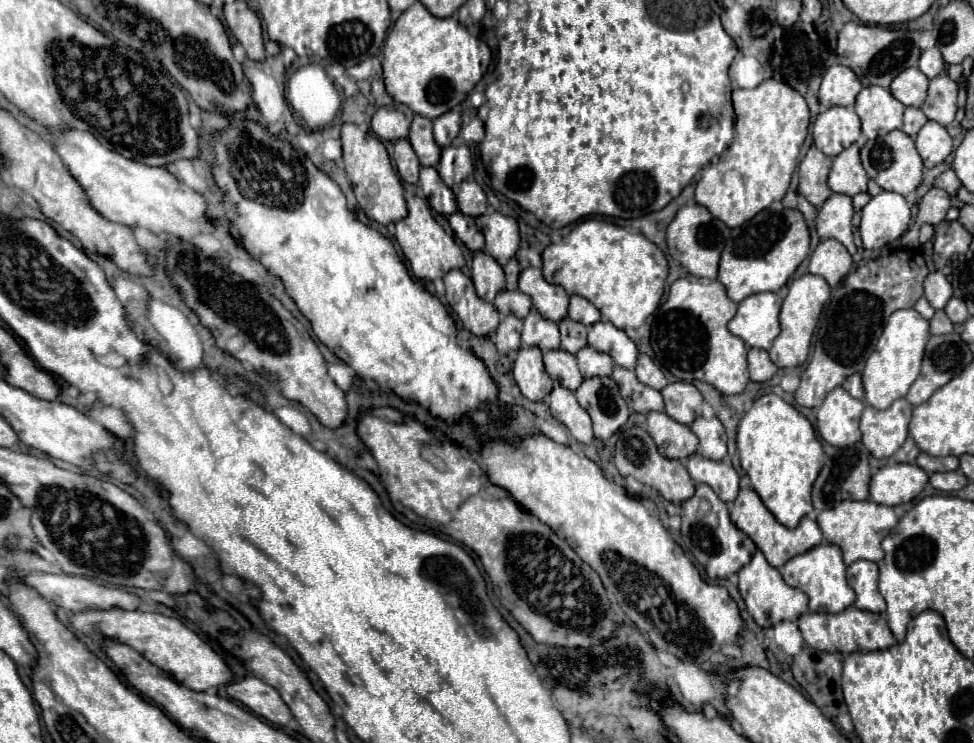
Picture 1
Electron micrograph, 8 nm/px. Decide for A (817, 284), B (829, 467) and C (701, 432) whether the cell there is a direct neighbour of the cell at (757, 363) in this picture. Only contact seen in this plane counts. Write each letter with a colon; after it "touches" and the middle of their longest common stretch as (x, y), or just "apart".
A: touches (772, 361)
B: apart
C: apart

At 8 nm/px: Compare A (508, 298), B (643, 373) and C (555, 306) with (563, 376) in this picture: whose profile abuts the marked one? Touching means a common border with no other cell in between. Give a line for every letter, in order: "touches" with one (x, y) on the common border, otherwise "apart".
A: apart
B: apart
C: apart

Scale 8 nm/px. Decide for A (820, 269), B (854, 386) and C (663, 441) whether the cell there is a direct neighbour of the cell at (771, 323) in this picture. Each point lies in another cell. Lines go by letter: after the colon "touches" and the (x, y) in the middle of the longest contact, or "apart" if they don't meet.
A: apart
B: apart
C: apart

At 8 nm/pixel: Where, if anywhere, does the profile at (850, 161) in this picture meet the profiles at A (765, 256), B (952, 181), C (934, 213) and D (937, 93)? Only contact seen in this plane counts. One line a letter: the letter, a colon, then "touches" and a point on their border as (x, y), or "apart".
A: apart
B: apart
C: apart
D: apart

